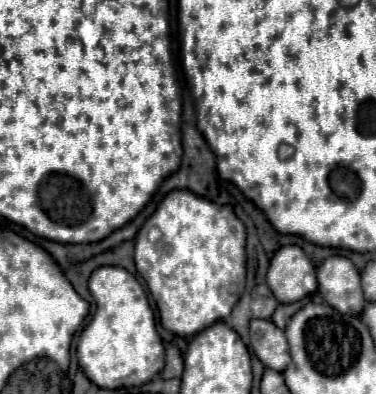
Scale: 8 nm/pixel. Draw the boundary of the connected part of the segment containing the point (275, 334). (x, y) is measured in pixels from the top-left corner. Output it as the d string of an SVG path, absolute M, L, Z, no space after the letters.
M252 319L250 321L250 343L256 357L274 371L284 371L290 363L290 351L284 337L284 331L274 325L270 319Z

